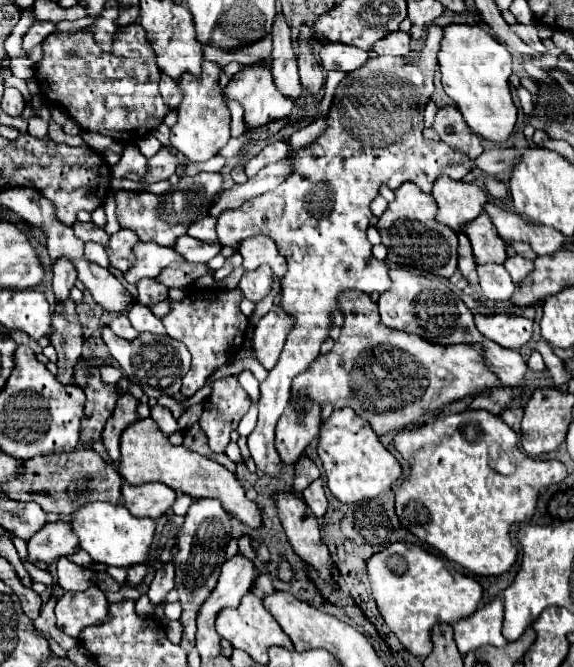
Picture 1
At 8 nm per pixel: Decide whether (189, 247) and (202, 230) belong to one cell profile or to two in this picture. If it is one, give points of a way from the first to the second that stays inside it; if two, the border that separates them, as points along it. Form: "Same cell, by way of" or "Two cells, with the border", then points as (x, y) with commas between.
Two cells, with the border (187, 233), (189, 236), (197, 238), (198, 241), (206, 242), (210, 245), (213, 245), (214, 243), (219, 243)

